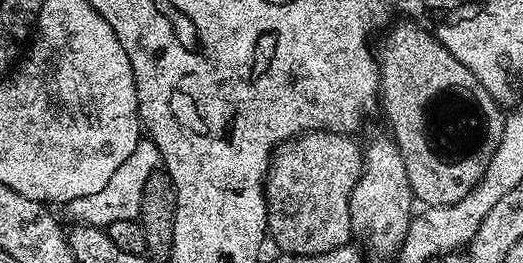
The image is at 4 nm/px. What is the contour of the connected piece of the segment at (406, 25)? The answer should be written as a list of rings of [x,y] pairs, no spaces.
[[[414,20],[399,22],[402,22],[399,26],[391,25],[385,31],[386,39],[383,40],[382,47],[377,47],[376,50],[380,106],[382,102],[383,112],[390,117],[389,133],[404,160],[411,195],[417,201],[419,198],[423,207],[451,206],[464,200],[471,187],[484,178],[489,161],[500,144],[503,107],[494,101],[484,84],[480,84],[480,80],[476,80],[476,76],[472,76],[472,72],[464,68],[460,60],[456,60],[456,56],[452,56],[435,40],[429,29],[423,28]]]

